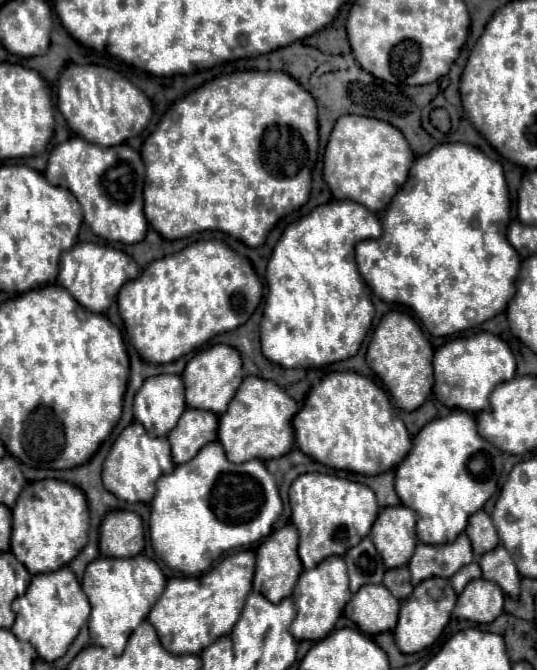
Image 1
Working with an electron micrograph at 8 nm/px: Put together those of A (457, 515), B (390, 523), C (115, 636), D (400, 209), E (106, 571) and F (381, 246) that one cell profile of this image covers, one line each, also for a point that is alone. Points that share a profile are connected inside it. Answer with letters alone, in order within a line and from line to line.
A
B
C E
D F

